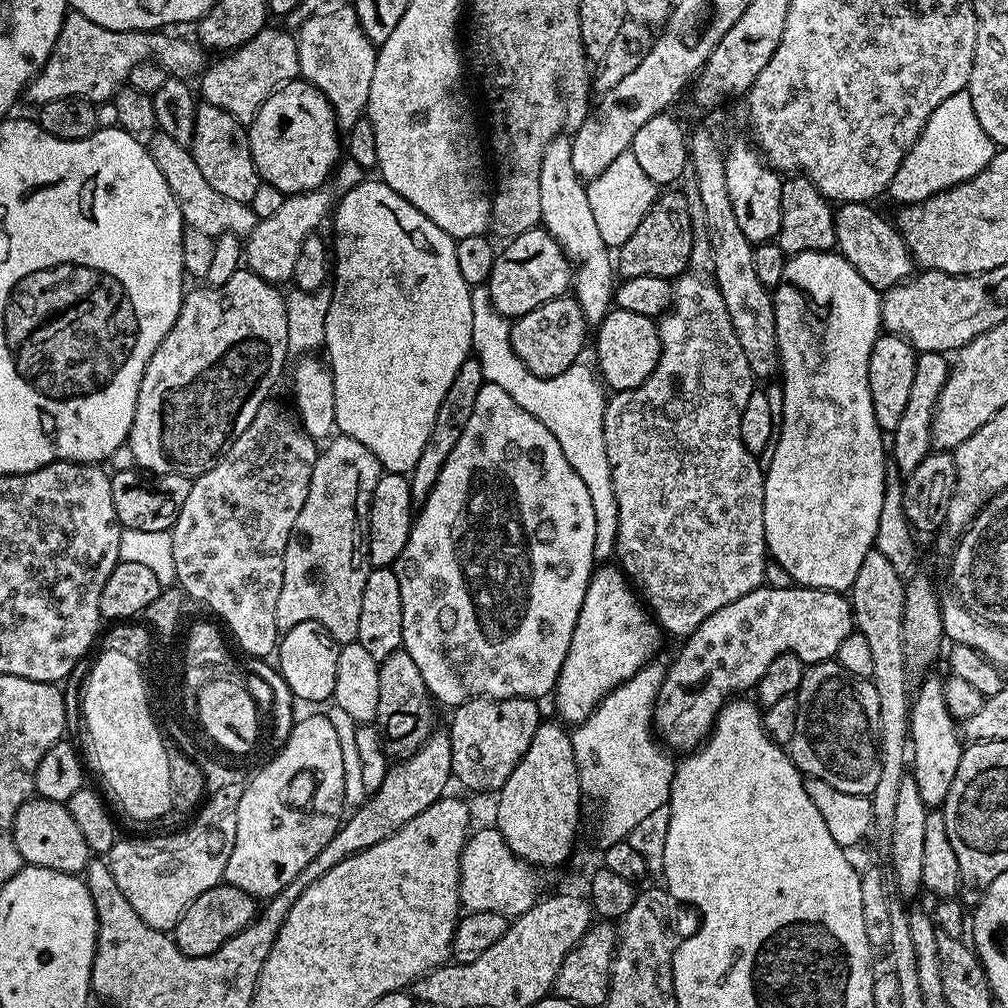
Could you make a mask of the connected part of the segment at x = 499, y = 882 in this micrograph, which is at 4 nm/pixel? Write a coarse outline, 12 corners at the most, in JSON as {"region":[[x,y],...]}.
{"region":[[495,826],[460,855],[468,912],[515,918],[536,904],[537,869]]}

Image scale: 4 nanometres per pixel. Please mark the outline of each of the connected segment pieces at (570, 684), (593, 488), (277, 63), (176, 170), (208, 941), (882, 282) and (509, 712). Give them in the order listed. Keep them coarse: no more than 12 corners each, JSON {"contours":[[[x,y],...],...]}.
{"contours":[[[615,563],[586,586],[555,715],[581,724],[660,648]],[[471,293],[474,359],[562,446],[616,523],[606,392],[584,362],[550,378],[514,354],[509,317]],[[265,26],[198,77],[203,103],[247,126],[300,76],[297,37]],[[156,130],[146,147],[187,227],[244,238],[251,206],[206,182],[185,145]],[[215,884],[176,923],[188,956],[217,952],[255,921],[257,897]],[[871,203],[835,209],[836,248],[878,290],[909,279],[900,230]],[[535,699],[455,705],[452,775],[499,793],[542,722]]]}

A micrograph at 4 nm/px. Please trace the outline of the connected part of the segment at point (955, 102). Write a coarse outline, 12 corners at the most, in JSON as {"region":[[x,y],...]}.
{"region":[[968,91],[930,114],[887,195],[900,206],[975,178],[997,145]]}

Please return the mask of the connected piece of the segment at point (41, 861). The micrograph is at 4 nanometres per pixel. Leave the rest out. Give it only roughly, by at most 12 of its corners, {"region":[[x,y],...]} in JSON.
{"region":[[33,798],[14,818],[25,865],[83,873],[90,849],[67,804]]}

